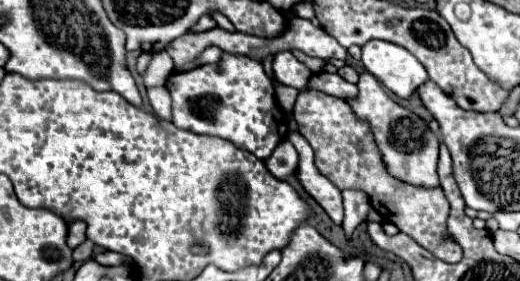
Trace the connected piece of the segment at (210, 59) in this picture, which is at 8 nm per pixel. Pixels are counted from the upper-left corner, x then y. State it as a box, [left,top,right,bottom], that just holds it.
[196,45,222,65]

